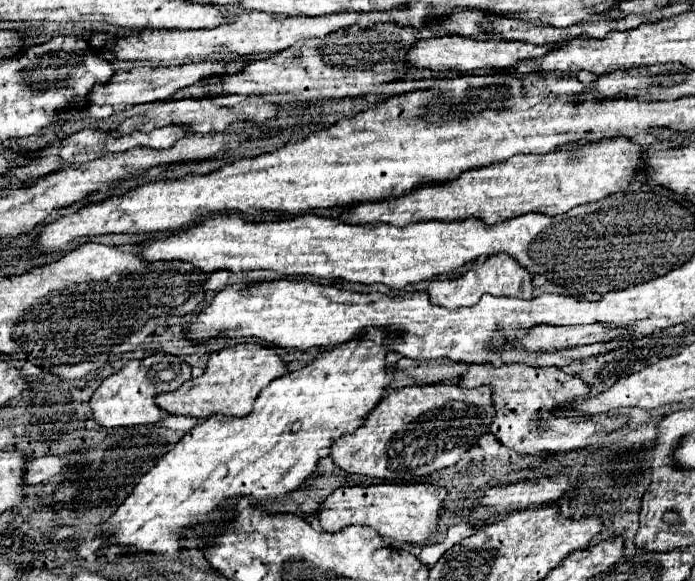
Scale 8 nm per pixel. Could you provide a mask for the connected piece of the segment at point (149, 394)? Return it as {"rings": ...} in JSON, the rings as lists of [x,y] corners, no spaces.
{"rings":[[[149,355],[141,361],[129,361],[123,369],[107,377],[91,397],[91,411],[99,425],[113,427],[129,427],[129,425],[149,425],[159,421],[159,409],[155,405],[155,397],[167,391],[175,391],[185,381],[191,379],[191,367],[173,355]]]}

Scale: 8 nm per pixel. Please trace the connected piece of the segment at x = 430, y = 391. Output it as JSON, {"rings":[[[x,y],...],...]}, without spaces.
{"rings":[[[449,383],[437,385],[417,385],[405,389],[391,389],[387,397],[369,413],[365,425],[361,425],[353,435],[341,435],[329,447],[333,463],[351,475],[367,475],[385,479],[389,483],[413,483],[443,467],[455,465],[465,451],[477,445],[479,437],[487,435],[487,425],[495,417],[491,405],[491,389],[487,385],[475,389],[463,389]]]}

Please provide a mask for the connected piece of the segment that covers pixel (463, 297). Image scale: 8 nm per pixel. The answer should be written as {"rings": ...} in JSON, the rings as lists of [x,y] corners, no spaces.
{"rings":[[[497,253],[485,259],[483,265],[463,273],[457,279],[435,279],[429,283],[427,295],[431,299],[433,305],[441,305],[447,309],[457,309],[457,307],[471,307],[475,305],[481,295],[497,295],[497,297],[517,297],[517,299],[531,299],[533,297],[533,281],[531,281],[531,273],[521,267],[511,255],[507,253]]]}

